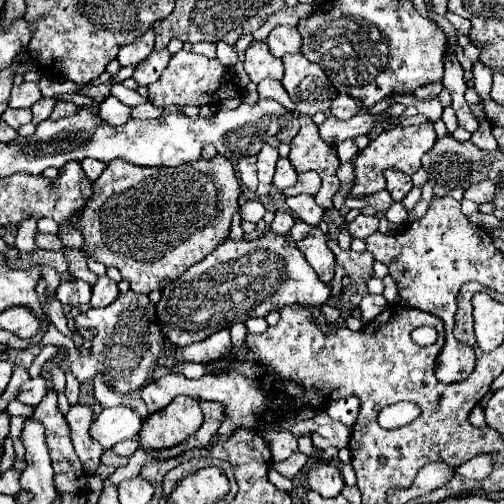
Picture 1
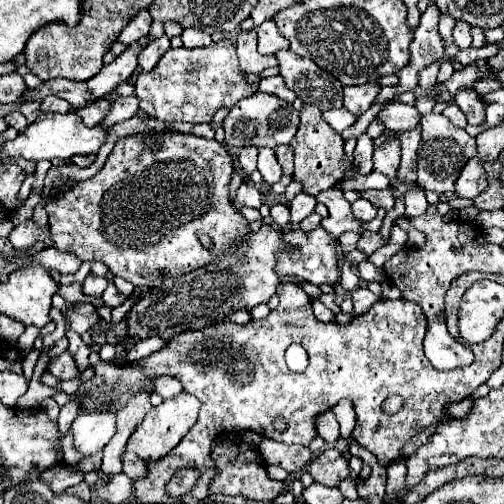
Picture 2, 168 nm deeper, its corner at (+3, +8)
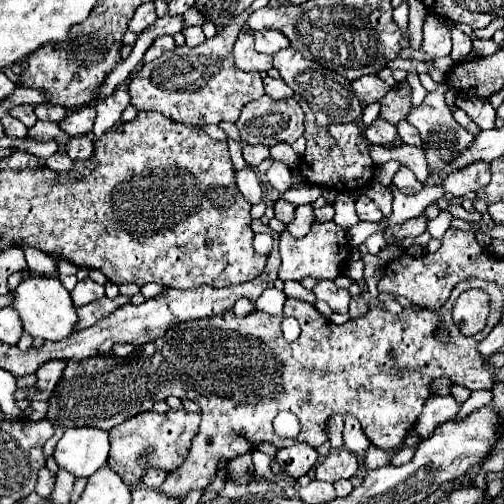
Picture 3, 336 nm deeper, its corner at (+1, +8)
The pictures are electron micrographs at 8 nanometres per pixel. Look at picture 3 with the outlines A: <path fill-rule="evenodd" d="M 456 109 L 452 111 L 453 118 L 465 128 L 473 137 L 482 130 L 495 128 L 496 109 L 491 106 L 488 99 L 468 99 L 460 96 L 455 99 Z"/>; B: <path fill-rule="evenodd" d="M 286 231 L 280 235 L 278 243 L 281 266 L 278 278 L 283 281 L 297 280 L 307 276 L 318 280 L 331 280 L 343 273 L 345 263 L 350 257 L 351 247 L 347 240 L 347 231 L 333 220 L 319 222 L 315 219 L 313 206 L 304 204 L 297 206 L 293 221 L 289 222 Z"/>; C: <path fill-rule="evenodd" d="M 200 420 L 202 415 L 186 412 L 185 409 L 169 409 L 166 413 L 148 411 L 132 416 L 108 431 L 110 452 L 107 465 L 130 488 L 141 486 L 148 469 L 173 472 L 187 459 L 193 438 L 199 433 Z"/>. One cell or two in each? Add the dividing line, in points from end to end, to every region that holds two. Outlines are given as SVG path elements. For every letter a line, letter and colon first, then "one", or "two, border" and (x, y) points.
A: two, border (456, 108), (462, 109), (481, 130)
B: two, border (316, 219), (310, 225), (308, 232), (302, 237), (296, 238), (286, 231)
C: one

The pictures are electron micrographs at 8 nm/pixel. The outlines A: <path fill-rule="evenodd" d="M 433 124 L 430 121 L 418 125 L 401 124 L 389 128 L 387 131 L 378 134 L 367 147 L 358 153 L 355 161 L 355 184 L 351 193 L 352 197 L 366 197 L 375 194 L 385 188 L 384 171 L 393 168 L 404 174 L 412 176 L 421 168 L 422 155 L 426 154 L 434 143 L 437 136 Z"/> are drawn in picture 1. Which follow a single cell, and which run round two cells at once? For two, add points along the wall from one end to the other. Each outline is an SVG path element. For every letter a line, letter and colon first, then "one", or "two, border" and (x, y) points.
A: one

